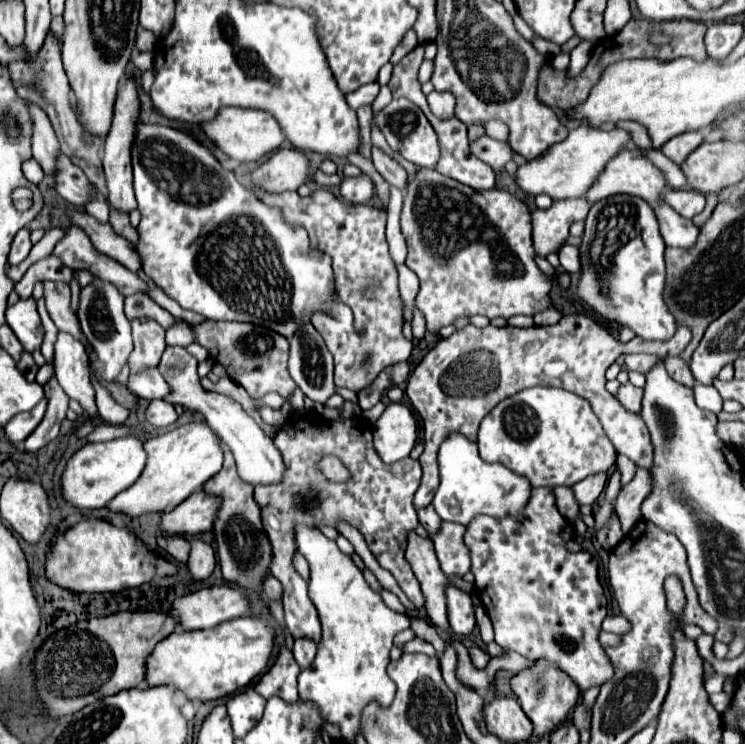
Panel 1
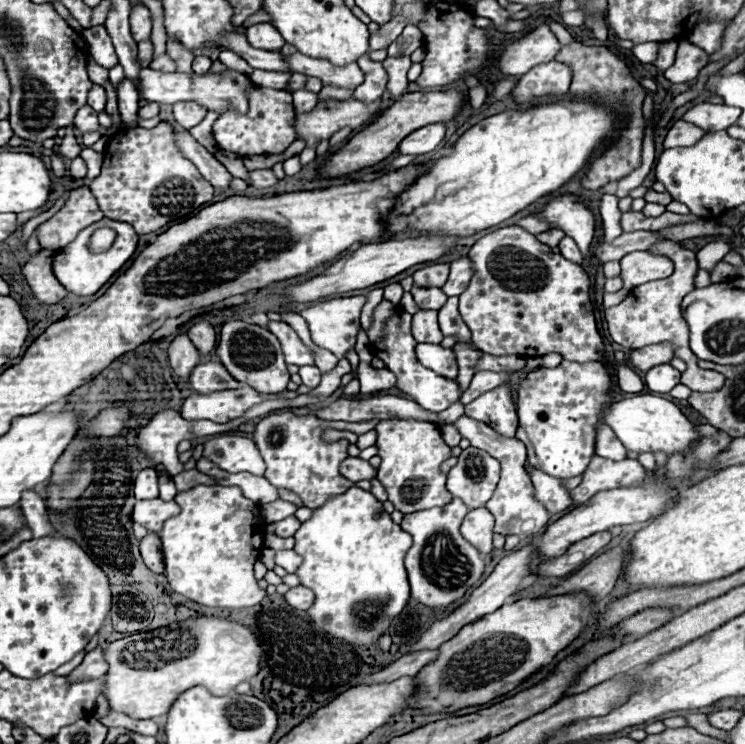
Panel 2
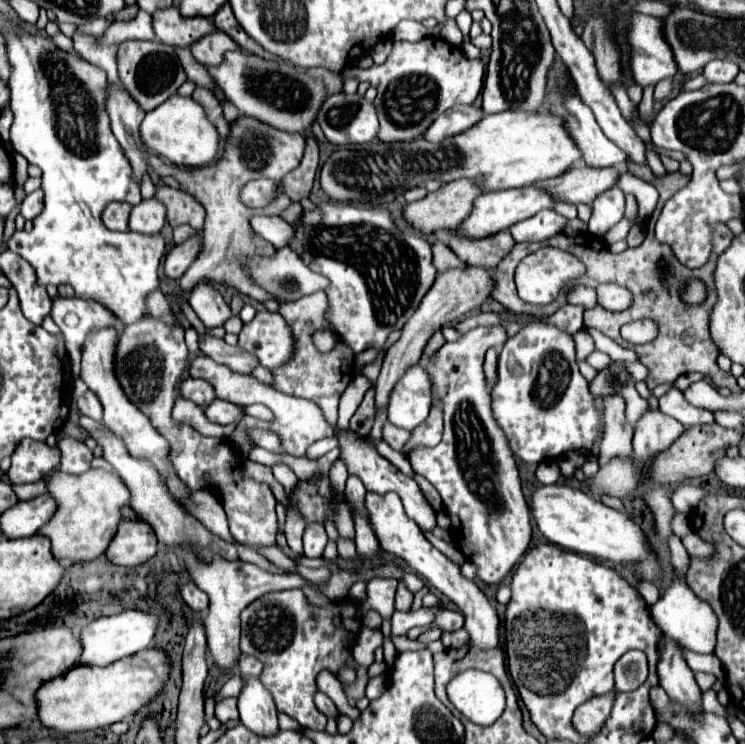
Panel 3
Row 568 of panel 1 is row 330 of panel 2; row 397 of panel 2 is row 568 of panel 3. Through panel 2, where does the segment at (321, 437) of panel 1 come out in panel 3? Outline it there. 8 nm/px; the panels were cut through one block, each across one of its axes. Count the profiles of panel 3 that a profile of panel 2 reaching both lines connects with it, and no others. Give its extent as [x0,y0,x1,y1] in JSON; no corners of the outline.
[364,494,500,648]

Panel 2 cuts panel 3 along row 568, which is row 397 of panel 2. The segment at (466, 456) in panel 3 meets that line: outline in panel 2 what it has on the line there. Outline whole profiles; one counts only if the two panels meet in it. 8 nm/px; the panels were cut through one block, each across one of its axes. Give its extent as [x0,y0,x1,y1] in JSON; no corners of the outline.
[466,384,518,438]

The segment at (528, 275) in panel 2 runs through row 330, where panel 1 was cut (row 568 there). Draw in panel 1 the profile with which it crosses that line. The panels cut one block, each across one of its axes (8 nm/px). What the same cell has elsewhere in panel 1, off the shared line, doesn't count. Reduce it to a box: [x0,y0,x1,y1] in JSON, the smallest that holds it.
[466,488,614,690]

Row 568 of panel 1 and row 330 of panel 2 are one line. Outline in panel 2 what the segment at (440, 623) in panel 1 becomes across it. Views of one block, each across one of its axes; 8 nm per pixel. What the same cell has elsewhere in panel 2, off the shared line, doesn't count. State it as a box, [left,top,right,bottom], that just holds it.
[412,310,444,344]

